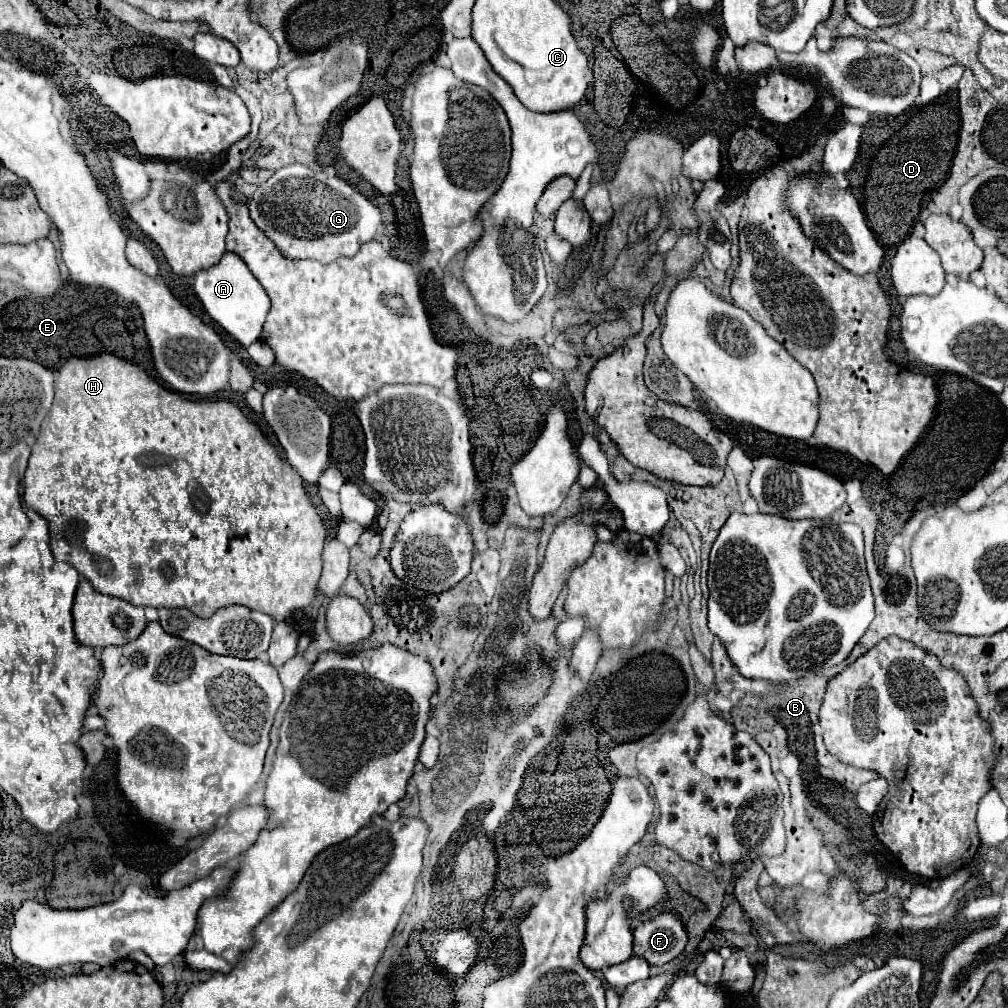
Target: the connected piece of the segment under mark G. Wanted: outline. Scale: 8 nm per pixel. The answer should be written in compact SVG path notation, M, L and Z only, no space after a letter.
M306 165L278 169L262 183L248 203L250 217L260 231L288 259L316 259L332 263L338 257L354 257L358 249L372 241L380 225L380 211L340 177L328 177Z

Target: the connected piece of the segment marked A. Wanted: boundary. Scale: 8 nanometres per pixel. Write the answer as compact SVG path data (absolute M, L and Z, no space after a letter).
M226 251L218 265L206 271L200 271L194 281L194 291L202 301L202 305L206 307L208 315L244 347L260 339L268 309L270 309L270 299L264 287L256 281L256 277L250 273L246 263L236 253Z

